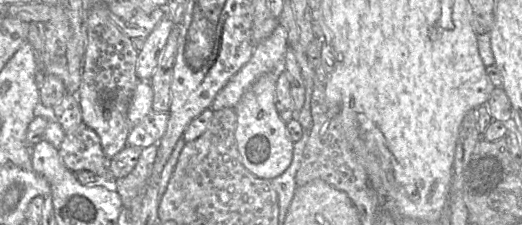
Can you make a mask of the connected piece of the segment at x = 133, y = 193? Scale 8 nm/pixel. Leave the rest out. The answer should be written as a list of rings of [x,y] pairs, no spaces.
[[[160,141],[147,148],[142,148],[139,160],[130,174],[115,180],[117,193],[122,199],[123,207],[129,207],[132,200],[142,193],[151,175],[159,150]]]

